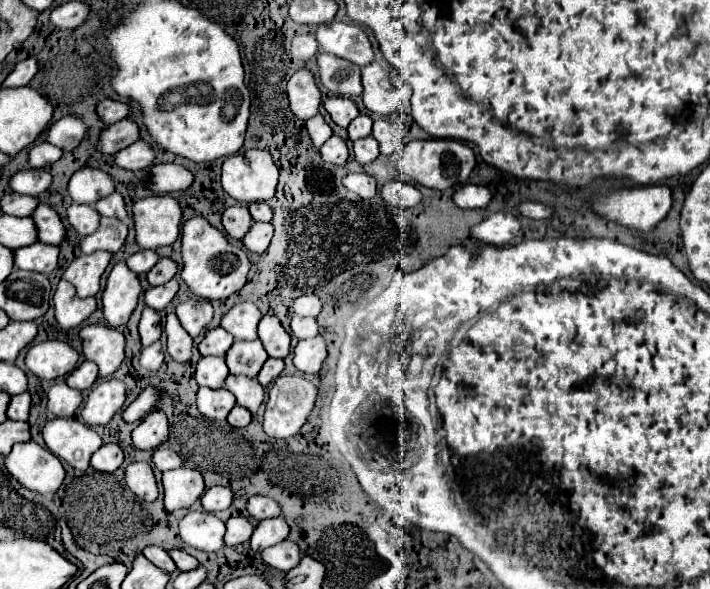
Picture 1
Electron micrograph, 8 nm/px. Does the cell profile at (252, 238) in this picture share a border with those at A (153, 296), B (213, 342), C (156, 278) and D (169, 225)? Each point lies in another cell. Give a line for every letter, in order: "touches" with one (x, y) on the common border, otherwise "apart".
A: apart
B: apart
C: apart
D: apart

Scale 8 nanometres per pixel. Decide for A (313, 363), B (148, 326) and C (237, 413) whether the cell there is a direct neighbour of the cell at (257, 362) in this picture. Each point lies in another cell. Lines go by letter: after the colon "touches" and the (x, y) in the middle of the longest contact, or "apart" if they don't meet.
A: apart
B: apart
C: apart

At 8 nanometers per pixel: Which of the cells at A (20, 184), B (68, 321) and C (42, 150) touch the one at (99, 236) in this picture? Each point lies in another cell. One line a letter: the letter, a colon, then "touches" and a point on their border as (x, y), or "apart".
A: apart
B: apart
C: apart

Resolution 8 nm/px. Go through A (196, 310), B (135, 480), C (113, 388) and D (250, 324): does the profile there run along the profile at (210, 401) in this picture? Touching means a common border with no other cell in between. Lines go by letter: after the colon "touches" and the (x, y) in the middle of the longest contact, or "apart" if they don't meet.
A: apart
B: apart
C: apart
D: apart

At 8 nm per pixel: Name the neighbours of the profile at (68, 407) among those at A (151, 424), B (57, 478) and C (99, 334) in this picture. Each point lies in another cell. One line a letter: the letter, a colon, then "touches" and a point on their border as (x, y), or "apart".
A: apart
B: apart
C: apart

